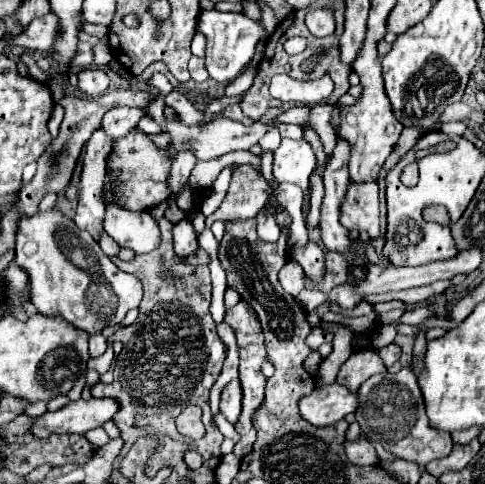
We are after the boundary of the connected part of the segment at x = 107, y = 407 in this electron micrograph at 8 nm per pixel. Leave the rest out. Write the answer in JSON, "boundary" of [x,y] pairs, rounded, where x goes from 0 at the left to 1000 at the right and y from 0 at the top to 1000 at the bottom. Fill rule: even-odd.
{"boundary":[[[161,824],[144,829],[136,841],[103,853],[95,849],[87,862],[74,866],[66,878],[70,899],[99,899],[99,895],[181,895],[198,882],[210,882],[219,870],[227,870],[239,849],[247,845],[243,824],[198,824],[186,829]]]}

